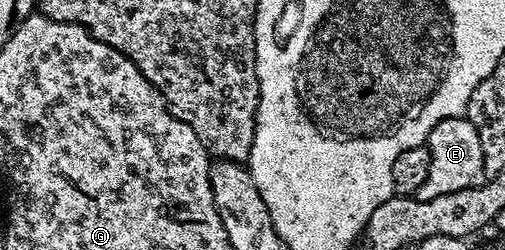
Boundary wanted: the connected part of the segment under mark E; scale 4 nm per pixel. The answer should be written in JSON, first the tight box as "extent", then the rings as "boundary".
{"extent":[417,115,485,200],"boundary":[[[461,115],[437,122],[437,126],[433,126],[433,130],[427,136],[425,147],[429,150],[431,161],[429,178],[425,178],[425,183],[421,185],[417,194],[419,199],[432,200],[442,196],[451,198],[461,190],[481,187],[485,183],[479,126],[474,119]]]}

